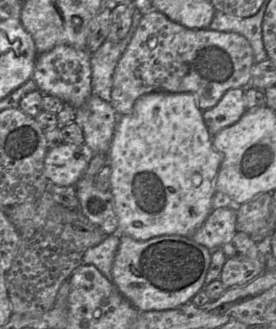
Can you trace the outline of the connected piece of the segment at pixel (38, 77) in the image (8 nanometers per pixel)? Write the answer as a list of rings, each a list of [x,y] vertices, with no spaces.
[[[58,45],[39,53],[32,79],[42,94],[59,97],[64,104],[78,109],[93,94],[91,54],[86,49],[76,49],[69,45]]]

